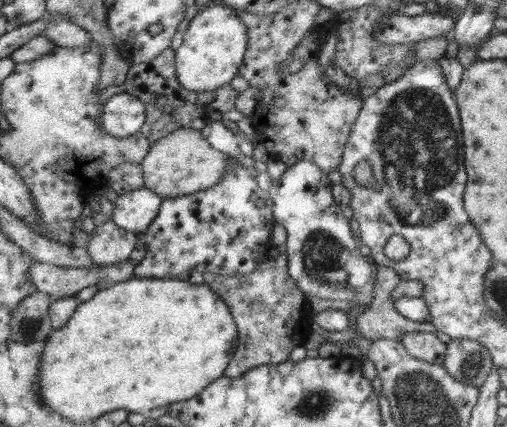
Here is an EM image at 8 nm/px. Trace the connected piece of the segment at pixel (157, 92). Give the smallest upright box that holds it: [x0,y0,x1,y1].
[124,48,238,143]

